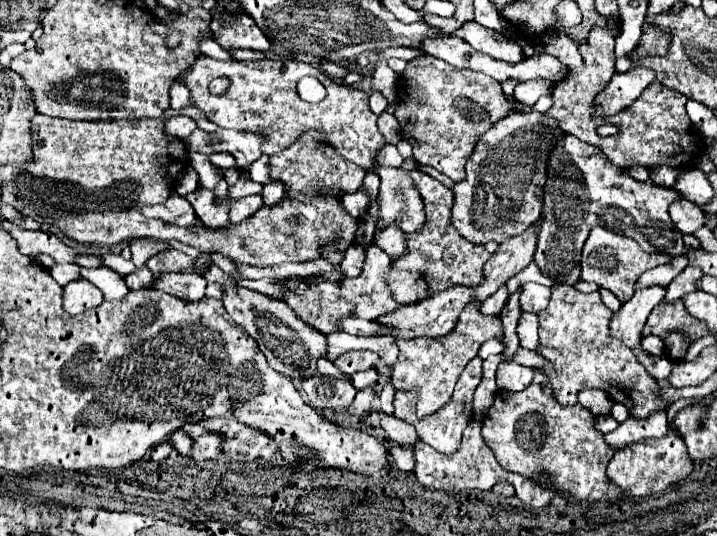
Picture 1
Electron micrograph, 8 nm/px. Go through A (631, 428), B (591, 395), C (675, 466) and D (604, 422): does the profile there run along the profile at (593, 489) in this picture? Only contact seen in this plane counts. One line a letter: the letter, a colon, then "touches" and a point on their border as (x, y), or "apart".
A: touches (608, 443)
B: touches (588, 408)
C: touches (611, 478)
D: touches (598, 429)

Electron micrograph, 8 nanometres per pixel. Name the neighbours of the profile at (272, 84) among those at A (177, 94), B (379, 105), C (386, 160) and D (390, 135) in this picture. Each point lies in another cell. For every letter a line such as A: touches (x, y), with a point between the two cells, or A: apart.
A: touches (186, 88)
B: touches (371, 108)
C: touches (376, 154)
D: touches (379, 130)

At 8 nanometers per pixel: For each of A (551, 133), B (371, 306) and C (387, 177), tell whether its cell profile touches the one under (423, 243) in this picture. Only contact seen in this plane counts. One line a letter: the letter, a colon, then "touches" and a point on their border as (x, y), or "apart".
A: touches (457, 229)
B: touches (390, 285)
C: touches (421, 203)

